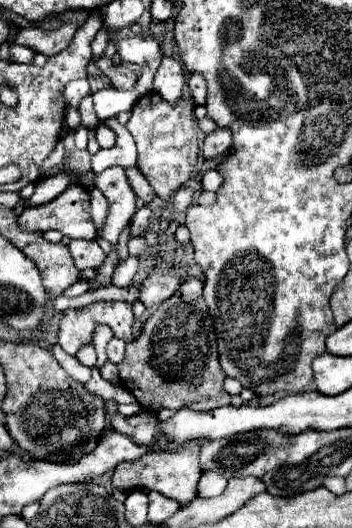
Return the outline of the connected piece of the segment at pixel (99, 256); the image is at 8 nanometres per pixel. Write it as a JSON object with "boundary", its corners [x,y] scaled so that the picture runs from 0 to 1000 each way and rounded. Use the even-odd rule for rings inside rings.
{"boundary":[[[210,453],[193,462],[193,468],[227,517],[256,506],[284,506],[301,491],[301,479],[284,472],[273,453],[267,456]]]}

